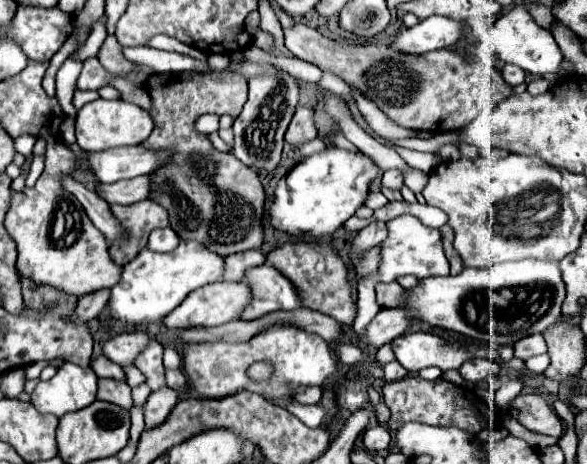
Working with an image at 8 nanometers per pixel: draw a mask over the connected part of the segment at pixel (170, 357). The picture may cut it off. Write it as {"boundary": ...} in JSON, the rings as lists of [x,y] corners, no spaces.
{"boundary":[[[165,347],[165,357],[163,363],[167,369],[181,369],[181,357],[173,347]]]}

